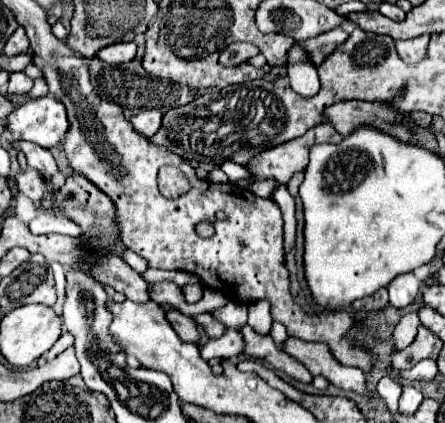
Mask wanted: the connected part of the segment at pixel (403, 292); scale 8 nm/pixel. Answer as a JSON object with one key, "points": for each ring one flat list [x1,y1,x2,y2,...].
{"points":[[411,272,403,274,403,276,397,276,395,282,391,282,387,286,387,290,389,290,389,304,395,306,395,308,409,306,415,300,415,296,419,294,421,286,423,286,423,282,417,280]]}

